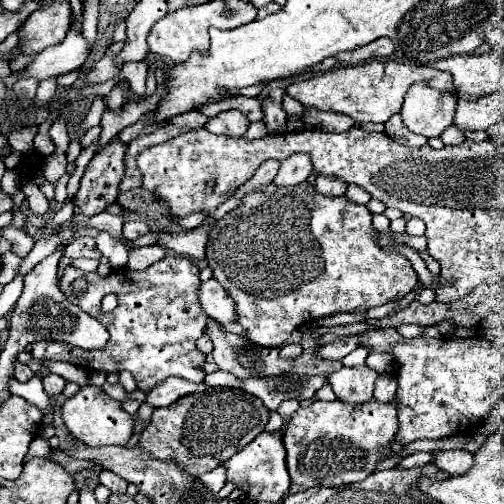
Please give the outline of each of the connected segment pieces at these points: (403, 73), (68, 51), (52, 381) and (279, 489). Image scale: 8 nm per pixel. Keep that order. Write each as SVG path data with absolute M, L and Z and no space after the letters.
M368 61L360 65L350 65L350 67L338 67L332 71L326 71L324 75L306 79L306 81L296 81L286 87L286 93L290 93L296 101L308 107L316 107L320 111L334 111L334 113L344 113L352 117L356 123L372 121L372 123L386 123L392 115L396 115L402 107L404 95L410 85L414 83L428 83L434 89L454 93L456 89L452 85L452 75L446 71L438 71L426 65L416 65L416 63L398 63L398 61Z
M68 31L66 39L60 45L48 47L42 53L34 55L34 59L18 73L18 77L34 77L36 81L58 77L80 69L86 63L86 55L88 43L84 41L82 33Z
M54 373L46 375L46 377L42 379L42 383L44 383L44 391L48 393L48 397L60 395L60 393L64 391L64 387L66 387L66 379L60 377L60 375L54 375Z
M282 429L280 431L272 431L272 433L262 431L252 443L248 443L240 451L236 451L234 457L230 461L226 461L224 465L228 467L228 479L234 481L236 487L240 487L254 501L278 503L288 493L290 477L288 477L286 461L284 461Z

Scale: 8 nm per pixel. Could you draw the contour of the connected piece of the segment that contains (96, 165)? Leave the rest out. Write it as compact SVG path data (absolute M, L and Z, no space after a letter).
M114 135L102 151L94 155L82 177L80 189L74 197L74 217L98 215L108 205L116 203L120 181L124 177L124 153L128 145Z

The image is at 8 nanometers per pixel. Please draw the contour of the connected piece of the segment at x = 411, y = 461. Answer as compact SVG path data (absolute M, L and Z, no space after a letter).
M417 452L413 455L409 455L403 458L397 467L400 469L411 469L414 467L419 467L431 462L434 453L432 452Z

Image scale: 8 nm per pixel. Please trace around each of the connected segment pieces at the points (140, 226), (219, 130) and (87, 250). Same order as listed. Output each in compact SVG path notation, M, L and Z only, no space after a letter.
M132 219L132 221L126 221L126 223L124 223L124 237L126 237L128 241L134 241L134 239L146 235L148 231L150 231L150 227L148 227L148 223L142 221L142 219Z
M224 111L206 123L206 129L216 135L242 137L250 127L250 121L240 111Z
M76 237L66 245L64 255L68 259L78 259L78 257L88 257L88 259L100 259L102 253L96 247L96 241L92 237Z

